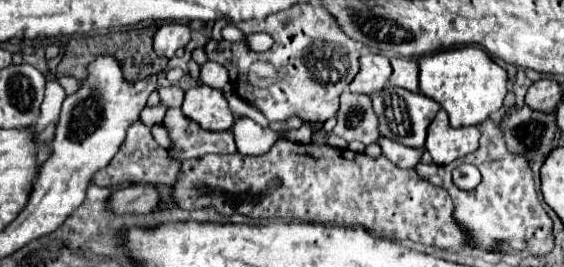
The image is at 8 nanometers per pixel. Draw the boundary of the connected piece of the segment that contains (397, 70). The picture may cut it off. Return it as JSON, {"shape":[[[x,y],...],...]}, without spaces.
{"shape":[[[393,57],[391,59],[391,79],[389,83],[395,87],[403,87],[407,91],[417,93],[419,91],[419,67],[415,59],[403,59],[403,57]]]}

